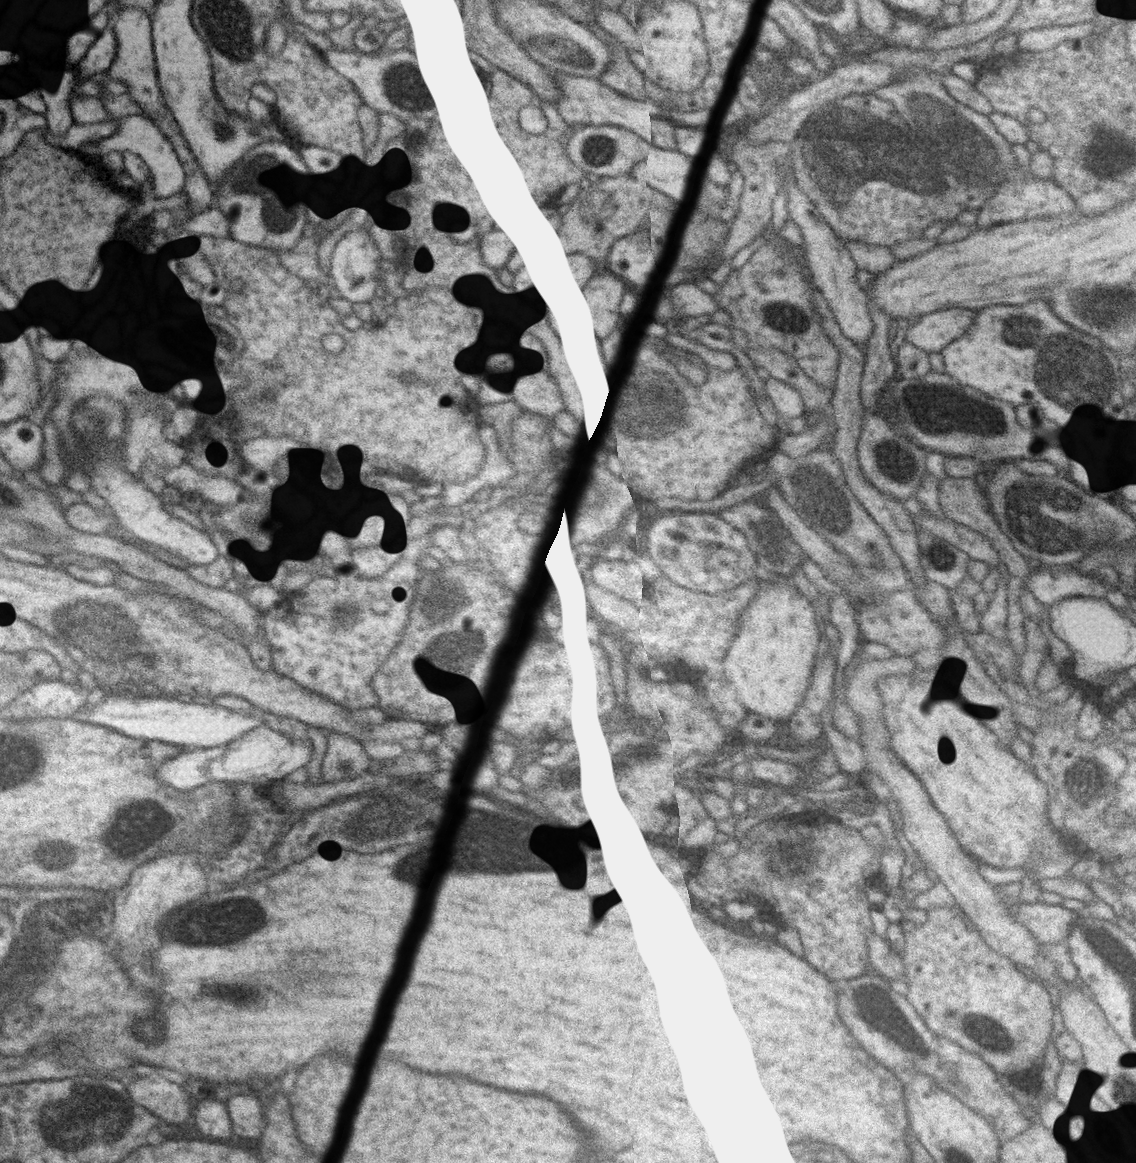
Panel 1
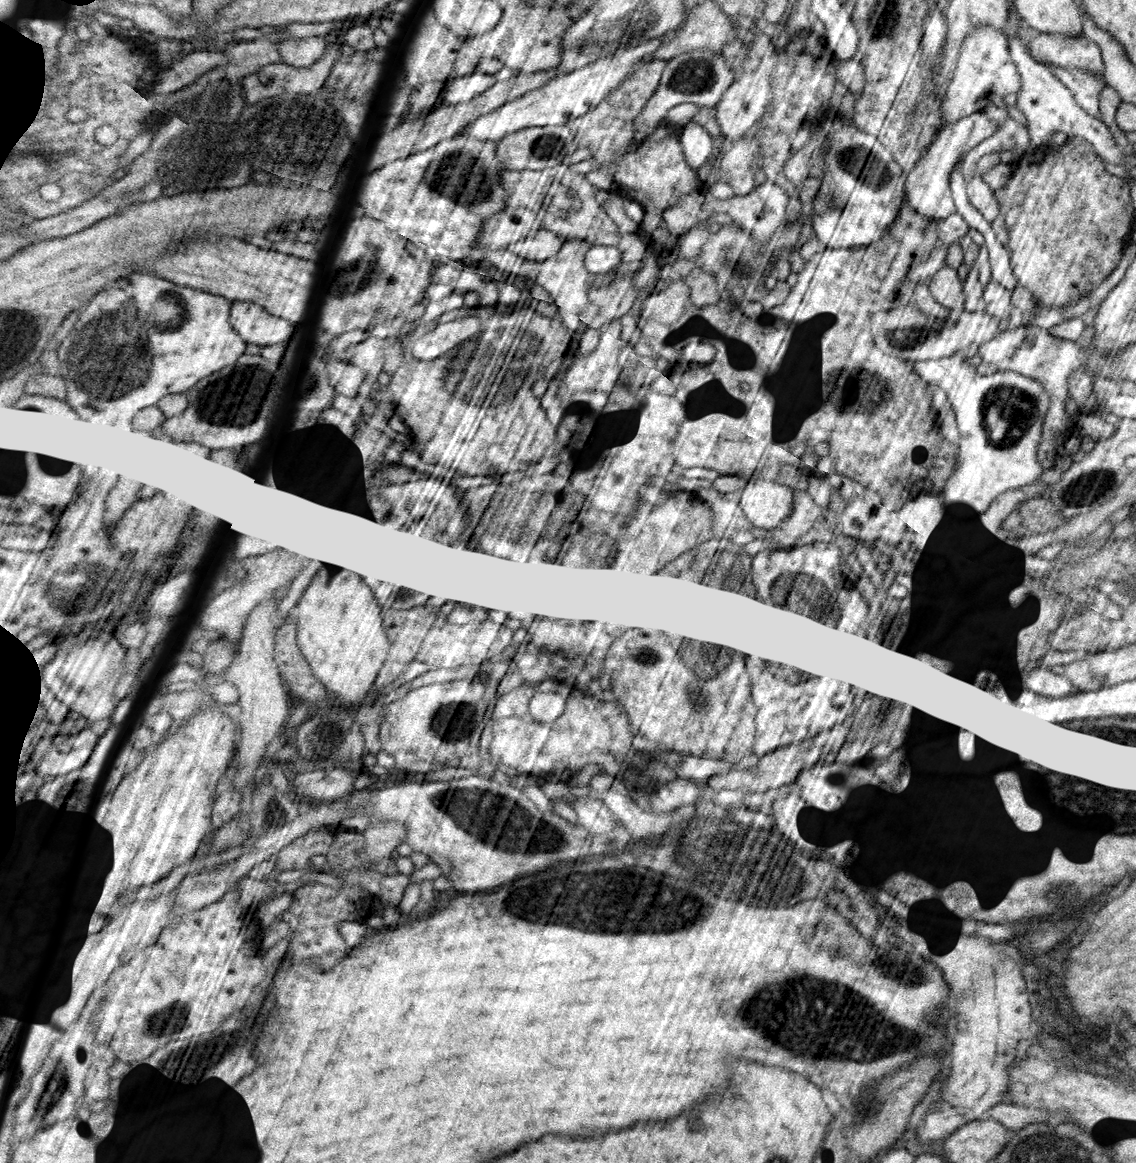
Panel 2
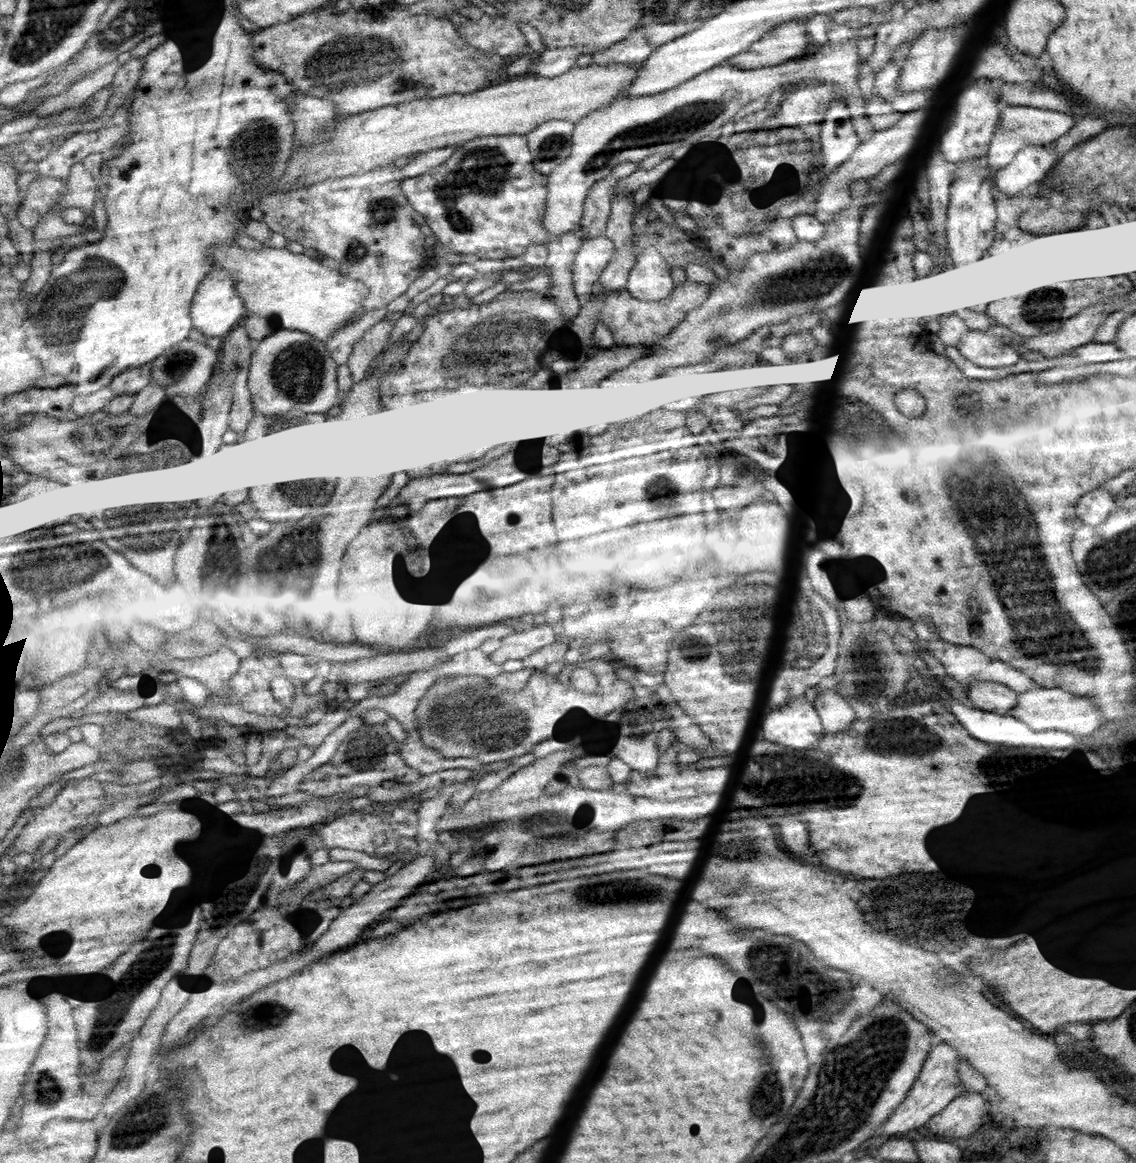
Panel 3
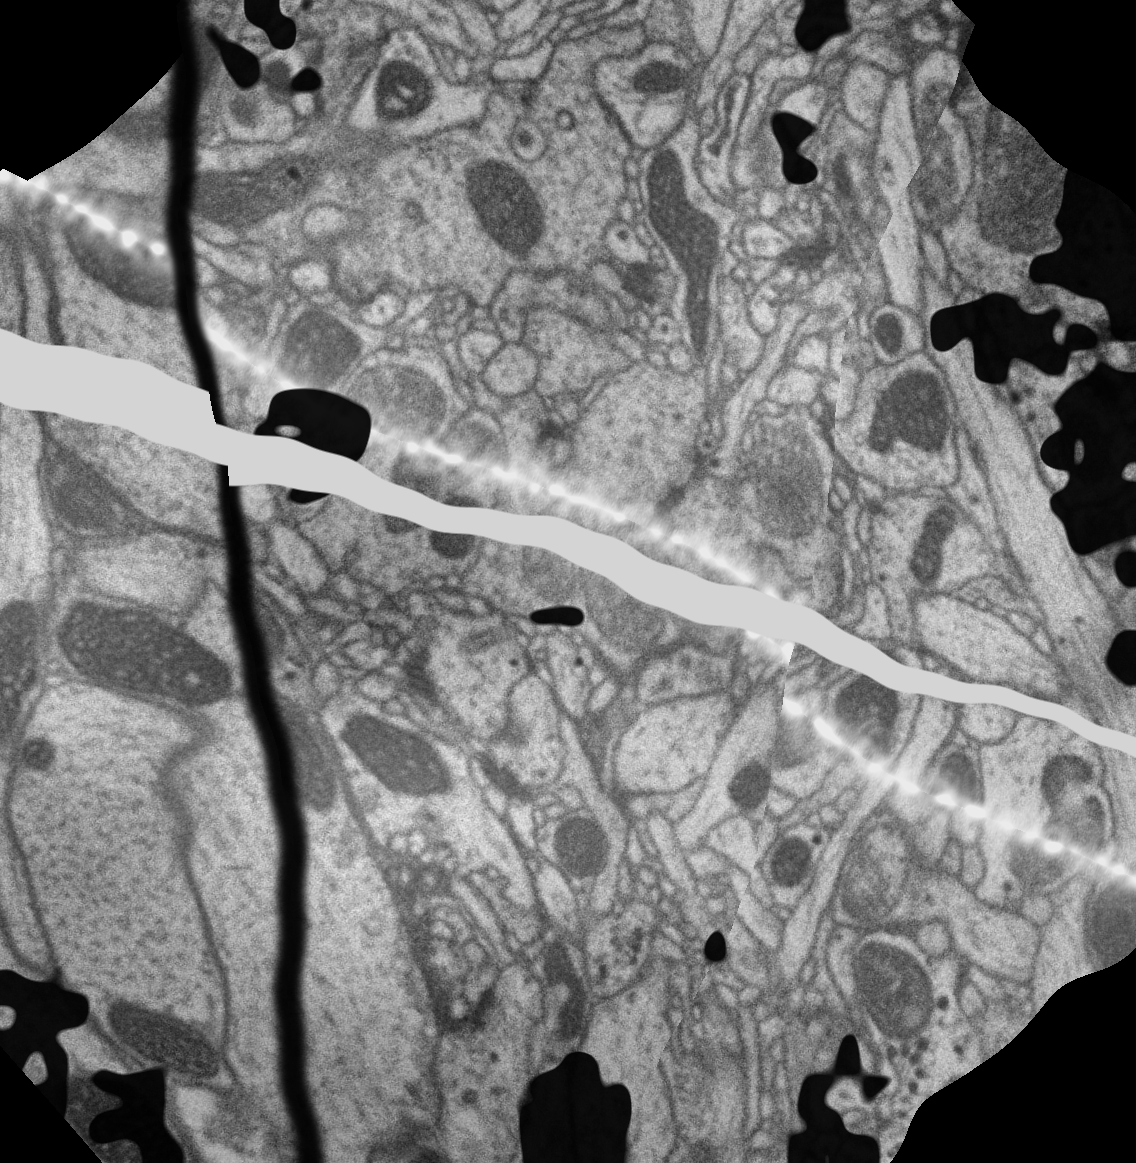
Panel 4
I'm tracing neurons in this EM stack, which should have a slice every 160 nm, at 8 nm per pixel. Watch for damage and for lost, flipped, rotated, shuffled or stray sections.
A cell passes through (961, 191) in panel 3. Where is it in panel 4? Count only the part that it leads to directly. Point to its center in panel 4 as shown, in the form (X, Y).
(522, 16)

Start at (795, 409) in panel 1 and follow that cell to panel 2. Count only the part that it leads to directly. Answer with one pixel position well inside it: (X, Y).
(368, 356)

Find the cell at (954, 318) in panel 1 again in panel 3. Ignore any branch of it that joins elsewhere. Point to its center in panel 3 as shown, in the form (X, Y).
(217, 309)

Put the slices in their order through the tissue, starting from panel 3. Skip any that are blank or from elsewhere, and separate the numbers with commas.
3, 4, 2, 1

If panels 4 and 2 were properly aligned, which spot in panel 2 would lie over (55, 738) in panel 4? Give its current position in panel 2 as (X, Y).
(774, 1131)

